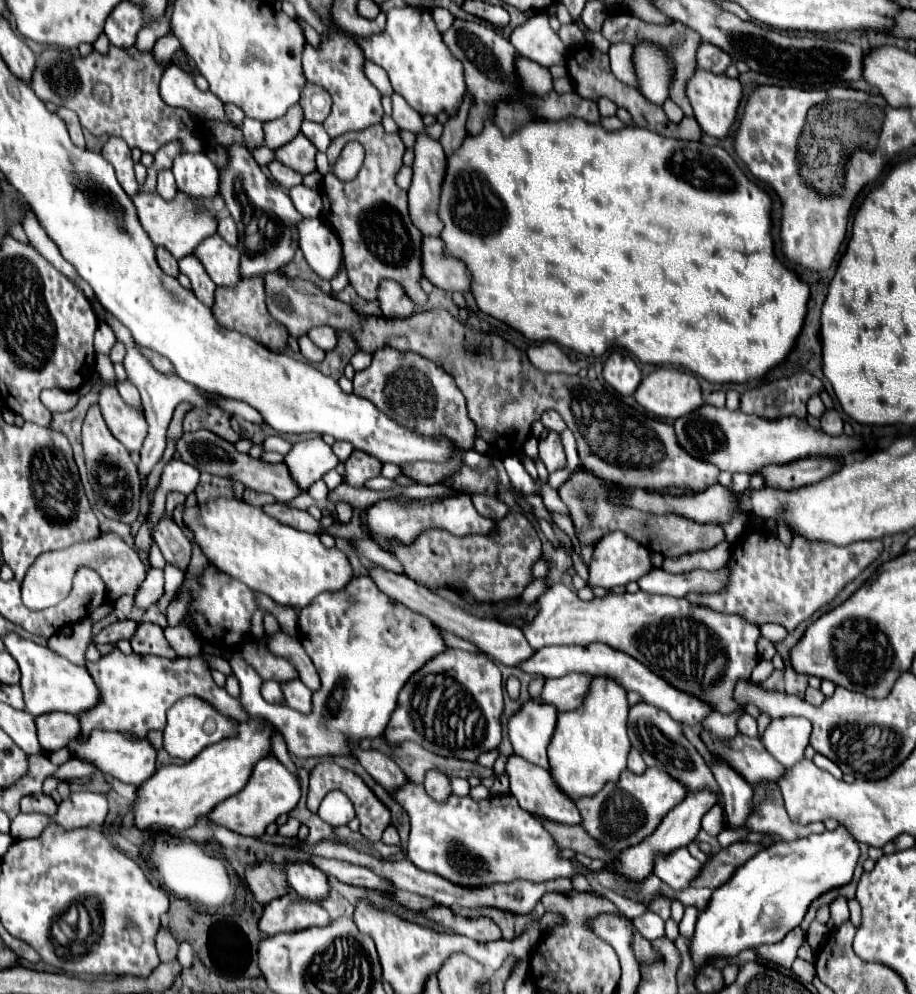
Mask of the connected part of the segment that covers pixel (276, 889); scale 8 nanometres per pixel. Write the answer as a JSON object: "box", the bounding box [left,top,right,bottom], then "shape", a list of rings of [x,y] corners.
{"box":[246,864,288,904],"shape":[[[250,864],[246,868],[246,882],[254,894],[254,900],[260,904],[268,904],[288,892],[282,864]]]}

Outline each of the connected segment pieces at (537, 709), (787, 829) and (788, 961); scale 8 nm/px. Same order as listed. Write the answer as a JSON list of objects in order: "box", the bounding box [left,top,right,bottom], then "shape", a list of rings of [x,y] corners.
[{"box":[508,696,558,768],"shape":[[[530,696],[520,710],[508,718],[508,738],[514,752],[536,766],[548,768],[546,748],[554,734],[556,714],[558,710],[554,710],[554,706]]]},{"box":[746,780,826,840],"shape":[[[766,780],[760,782],[754,790],[754,804],[750,818],[746,820],[746,826],[752,828],[752,832],[780,834],[784,840],[798,840],[802,836],[820,834],[826,830],[822,822],[814,822],[808,826],[794,824],[782,806],[778,788],[774,786],[774,782],[766,782]]]},{"box":[758,928,806,970],"shape":[[[794,928],[794,930],[790,930],[790,934],[786,934],[786,938],[782,942],[766,944],[766,946],[758,948],[758,954],[775,967],[789,970],[794,958],[796,958],[796,952],[798,952],[800,944],[804,942],[804,938],[806,938],[804,930],[802,928]]]}]

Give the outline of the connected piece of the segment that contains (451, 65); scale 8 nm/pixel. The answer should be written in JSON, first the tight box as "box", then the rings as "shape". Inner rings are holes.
{"box":[356,6,466,118],"shape":[[[406,6],[392,8],[386,16],[388,22],[384,34],[372,38],[356,36],[366,60],[376,62],[388,72],[394,92],[402,94],[414,110],[428,114],[446,112],[450,118],[454,118],[460,110],[462,96],[466,94],[464,66],[462,62],[458,62],[458,58],[450,54],[450,50],[442,42],[442,36],[436,30],[430,12],[422,14],[414,6]]]}

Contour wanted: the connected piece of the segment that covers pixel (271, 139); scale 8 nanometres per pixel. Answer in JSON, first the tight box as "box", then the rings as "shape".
{"box":[263,103,303,148],"shape":[[[297,103],[289,108],[281,118],[264,122],[263,130],[266,134],[264,146],[280,148],[280,146],[288,144],[300,132],[303,121],[303,110],[300,104]]]}

